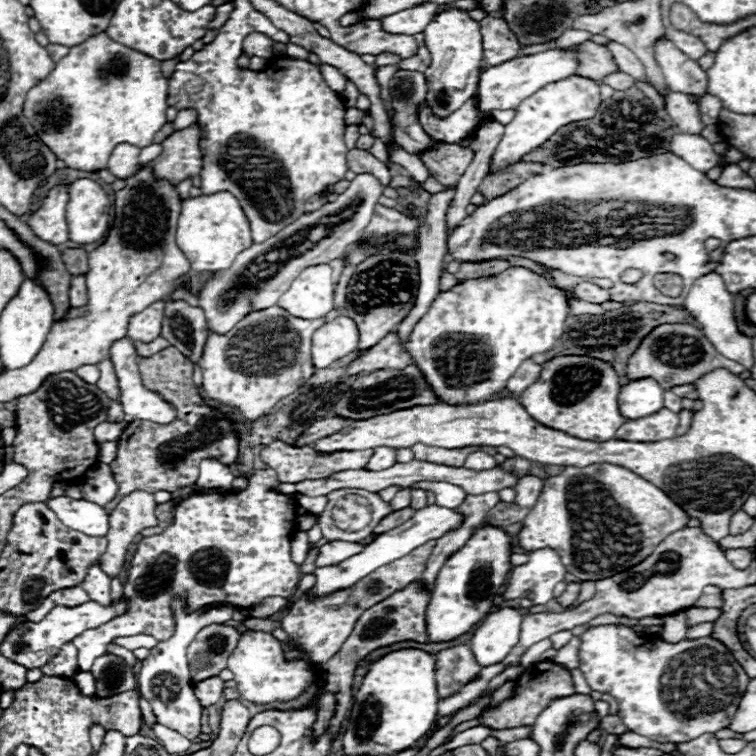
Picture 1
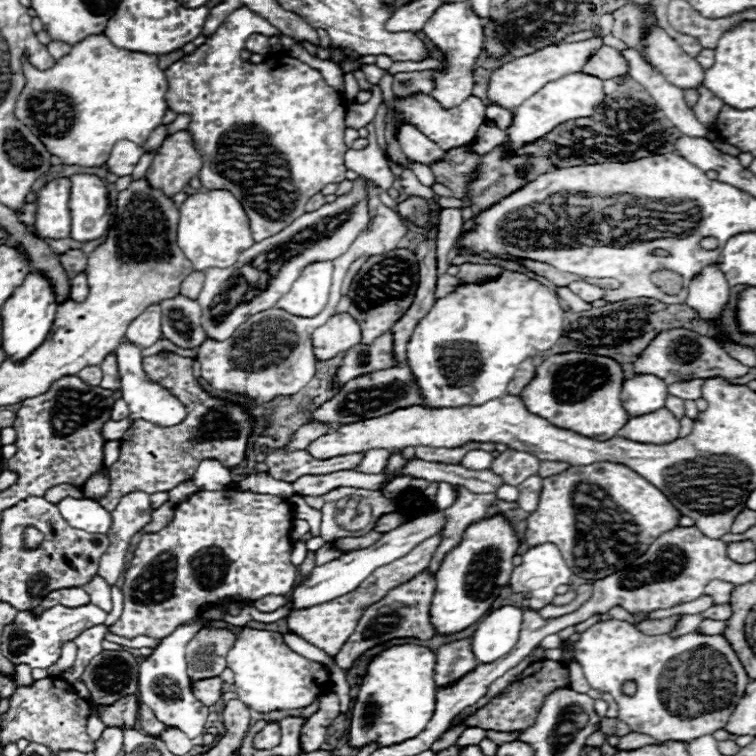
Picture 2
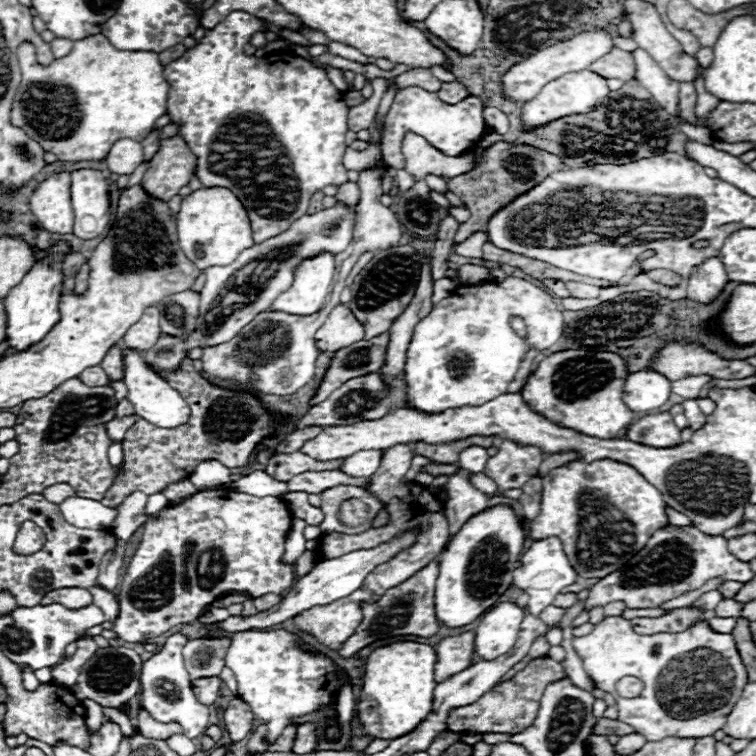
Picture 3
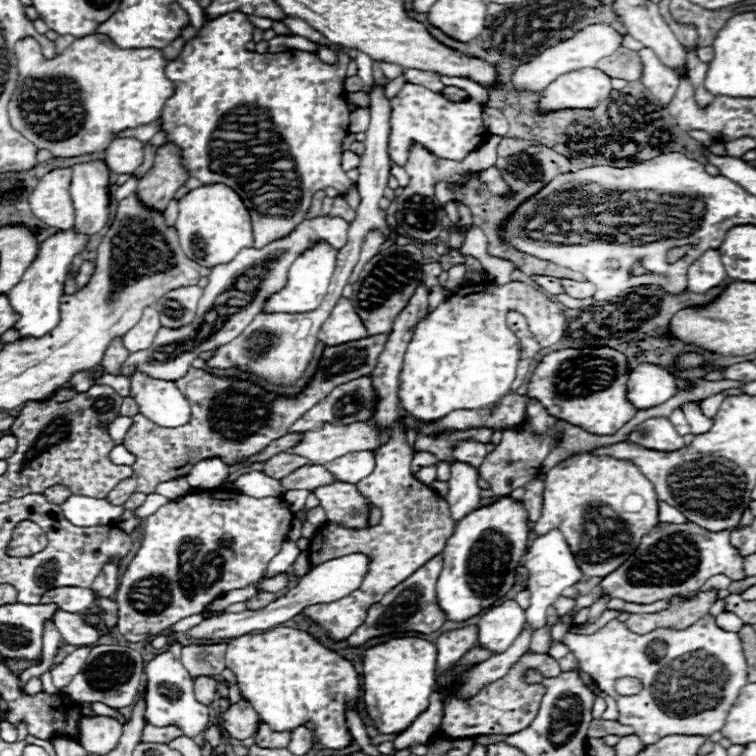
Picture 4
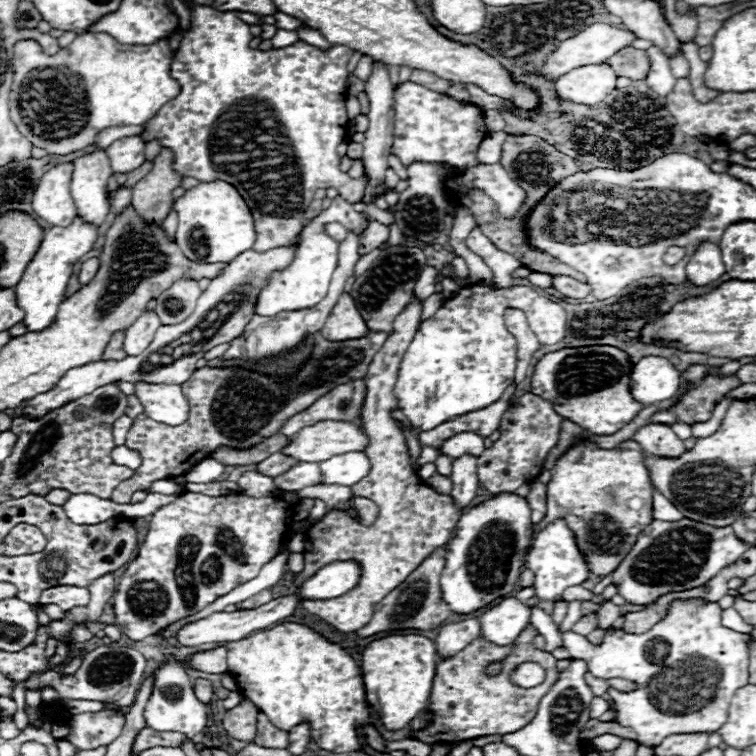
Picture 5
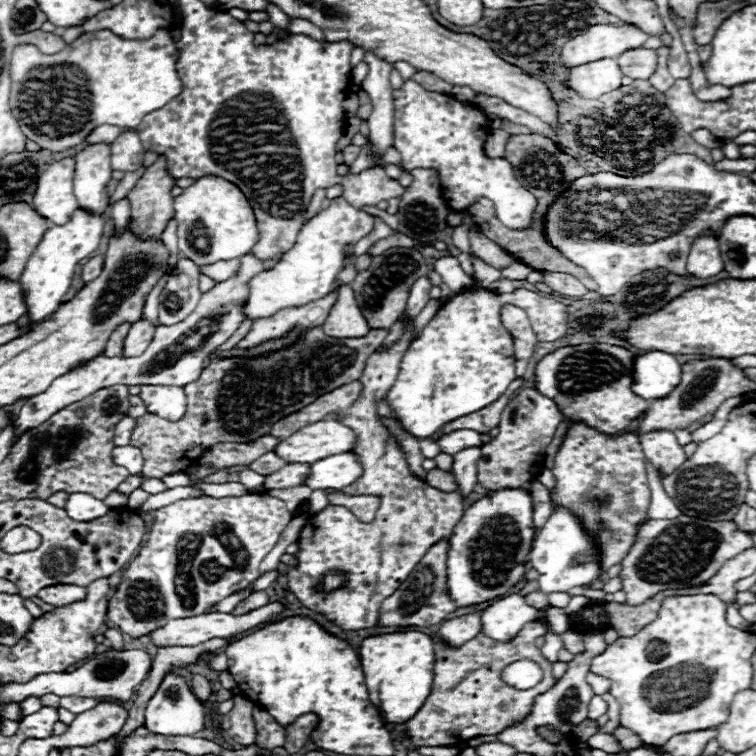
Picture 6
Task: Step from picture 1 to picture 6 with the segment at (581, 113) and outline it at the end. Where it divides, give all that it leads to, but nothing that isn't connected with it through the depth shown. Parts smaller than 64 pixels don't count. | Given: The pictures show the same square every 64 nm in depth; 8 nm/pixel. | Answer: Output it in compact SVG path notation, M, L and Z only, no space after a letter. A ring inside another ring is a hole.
M604 58L592 64L582 64L580 68L572 68L568 80L564 82L566 88L574 90L578 96L596 100L602 94L620 88L622 72L614 58Z

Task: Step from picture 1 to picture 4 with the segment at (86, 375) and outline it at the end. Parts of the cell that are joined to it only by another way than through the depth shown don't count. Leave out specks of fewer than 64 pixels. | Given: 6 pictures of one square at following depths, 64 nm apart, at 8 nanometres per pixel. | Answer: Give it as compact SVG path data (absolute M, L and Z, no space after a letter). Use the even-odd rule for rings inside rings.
M100 374L94 384L106 384L106 386L112 386L120 396L128 396L130 394L130 380L124 378L124 376L110 376L110 374Z

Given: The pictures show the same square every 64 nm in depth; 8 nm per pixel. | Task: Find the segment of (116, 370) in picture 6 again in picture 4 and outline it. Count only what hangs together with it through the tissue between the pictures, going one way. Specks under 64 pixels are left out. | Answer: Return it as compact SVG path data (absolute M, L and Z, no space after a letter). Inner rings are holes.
M316 216L310 220L302 220L288 236L284 236L284 240L274 240L264 248L244 248L244 252L240 252L236 260L212 268L192 324L180 330L160 328L160 332L156 334L156 342L148 350L128 356L122 368L124 376L130 376L134 368L140 368L142 372L160 380L178 380L188 372L192 360L200 352L228 344L230 340L234 340L244 332L244 328L254 320L254 316L262 312L268 296L284 288L290 264L300 254L304 254L304 250L312 248L318 242L332 244L332 248L340 250L346 244L346 240L348 240L348 222L344 218ZM76 372L76 376L72 376L68 384L72 384L72 386L74 386L78 392L84 392L84 390L88 390L88 388L92 386L90 378L86 376L86 372Z

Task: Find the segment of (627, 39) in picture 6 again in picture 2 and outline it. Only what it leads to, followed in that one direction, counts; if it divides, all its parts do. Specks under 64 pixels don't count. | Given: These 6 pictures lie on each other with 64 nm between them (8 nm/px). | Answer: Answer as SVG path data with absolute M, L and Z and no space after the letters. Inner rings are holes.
M592 38L586 42L572 42L572 44L562 44L562 46L548 46L544 50L536 50L534 54L522 56L522 58L514 58L506 64L502 64L498 70L494 70L490 74L490 84L488 84L488 100L494 106L500 108L518 108L524 100L528 100L532 94L536 94L544 84L558 80L562 76L580 72L582 66L586 64L588 56L592 50L600 48L602 40L600 38Z

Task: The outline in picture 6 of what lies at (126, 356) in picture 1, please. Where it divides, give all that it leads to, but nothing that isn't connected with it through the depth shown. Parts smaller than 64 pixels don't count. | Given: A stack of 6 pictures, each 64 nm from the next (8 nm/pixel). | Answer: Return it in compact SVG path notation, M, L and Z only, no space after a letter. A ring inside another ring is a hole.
M140 386L146 412L164 420L180 420L186 412L186 394L180 386Z

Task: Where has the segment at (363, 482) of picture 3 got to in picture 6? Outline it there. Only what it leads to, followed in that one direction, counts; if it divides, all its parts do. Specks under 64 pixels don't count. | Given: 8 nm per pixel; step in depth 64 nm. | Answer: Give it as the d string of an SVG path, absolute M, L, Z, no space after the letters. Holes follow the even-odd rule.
M288 464L282 470L266 476L266 488L296 488L304 486L304 478L310 476L310 464Z

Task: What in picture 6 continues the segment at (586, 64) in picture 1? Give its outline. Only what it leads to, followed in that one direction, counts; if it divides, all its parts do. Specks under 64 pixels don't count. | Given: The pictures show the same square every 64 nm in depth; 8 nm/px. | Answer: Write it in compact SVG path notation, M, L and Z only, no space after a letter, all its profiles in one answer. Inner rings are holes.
M636 48L624 52L616 62L620 64L624 76L630 76L632 80L648 80L656 70L656 52L646 48Z

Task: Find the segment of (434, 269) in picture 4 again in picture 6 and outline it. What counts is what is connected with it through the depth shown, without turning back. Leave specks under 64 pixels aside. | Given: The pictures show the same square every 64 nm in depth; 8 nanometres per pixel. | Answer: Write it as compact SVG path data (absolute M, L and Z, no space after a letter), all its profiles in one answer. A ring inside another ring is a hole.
M428 278L416 280L416 284L412 286L410 300L408 300L404 312L410 314L412 318L416 318L416 316L420 314L420 310L422 310L422 308L428 304L428 300L430 300L430 288L432 288L432 284L430 284Z

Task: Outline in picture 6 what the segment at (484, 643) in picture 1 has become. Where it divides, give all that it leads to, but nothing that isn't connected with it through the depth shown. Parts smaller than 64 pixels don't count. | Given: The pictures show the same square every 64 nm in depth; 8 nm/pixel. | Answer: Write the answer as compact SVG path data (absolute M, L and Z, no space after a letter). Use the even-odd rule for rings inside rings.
M518 594L502 596L482 612L482 634L496 642L508 642L516 638L524 624L536 620L536 612Z

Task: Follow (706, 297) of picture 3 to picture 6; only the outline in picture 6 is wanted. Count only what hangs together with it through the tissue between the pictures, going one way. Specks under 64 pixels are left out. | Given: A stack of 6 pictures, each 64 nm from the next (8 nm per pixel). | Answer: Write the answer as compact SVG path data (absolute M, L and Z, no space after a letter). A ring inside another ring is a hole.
M710 232L698 236L690 248L688 254L688 264L686 272L704 280L710 276L716 276L718 272L724 270L724 264L720 260L720 248L718 248L718 238Z

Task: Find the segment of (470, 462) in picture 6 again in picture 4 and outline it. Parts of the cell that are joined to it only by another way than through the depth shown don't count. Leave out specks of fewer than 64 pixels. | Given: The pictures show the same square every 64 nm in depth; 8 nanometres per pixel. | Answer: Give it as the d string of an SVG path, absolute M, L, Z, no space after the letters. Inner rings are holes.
M460 462L452 464L452 476L448 480L446 500L450 506L452 518L456 522L460 522L472 510L480 508L482 496L480 496L480 488L476 480L478 480L478 472L472 466L460 464Z

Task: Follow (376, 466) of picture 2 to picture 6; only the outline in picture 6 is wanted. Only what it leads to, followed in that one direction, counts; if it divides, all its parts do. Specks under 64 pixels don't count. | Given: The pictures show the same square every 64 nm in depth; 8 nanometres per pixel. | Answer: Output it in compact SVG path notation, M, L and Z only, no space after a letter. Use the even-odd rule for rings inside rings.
M352 452L328 456L312 464L312 476L306 480L306 486L316 488L344 488L354 484L362 476L362 464Z

